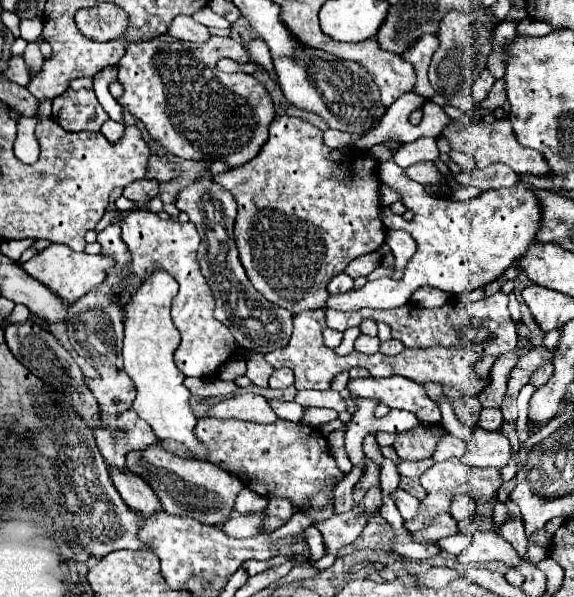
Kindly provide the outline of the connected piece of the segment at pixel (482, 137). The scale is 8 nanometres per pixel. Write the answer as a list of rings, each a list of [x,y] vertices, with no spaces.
[[[503,118],[503,124],[497,124],[497,128],[483,120],[475,122],[475,124],[465,124],[465,122],[453,120],[441,130],[441,138],[445,138],[453,150],[461,150],[461,152],[473,156],[477,160],[477,168],[485,168],[489,164],[501,162],[501,164],[511,166],[517,174],[533,174],[533,176],[549,174],[549,166],[547,166],[545,158],[537,150],[525,148],[515,140],[511,122],[507,118]]]

